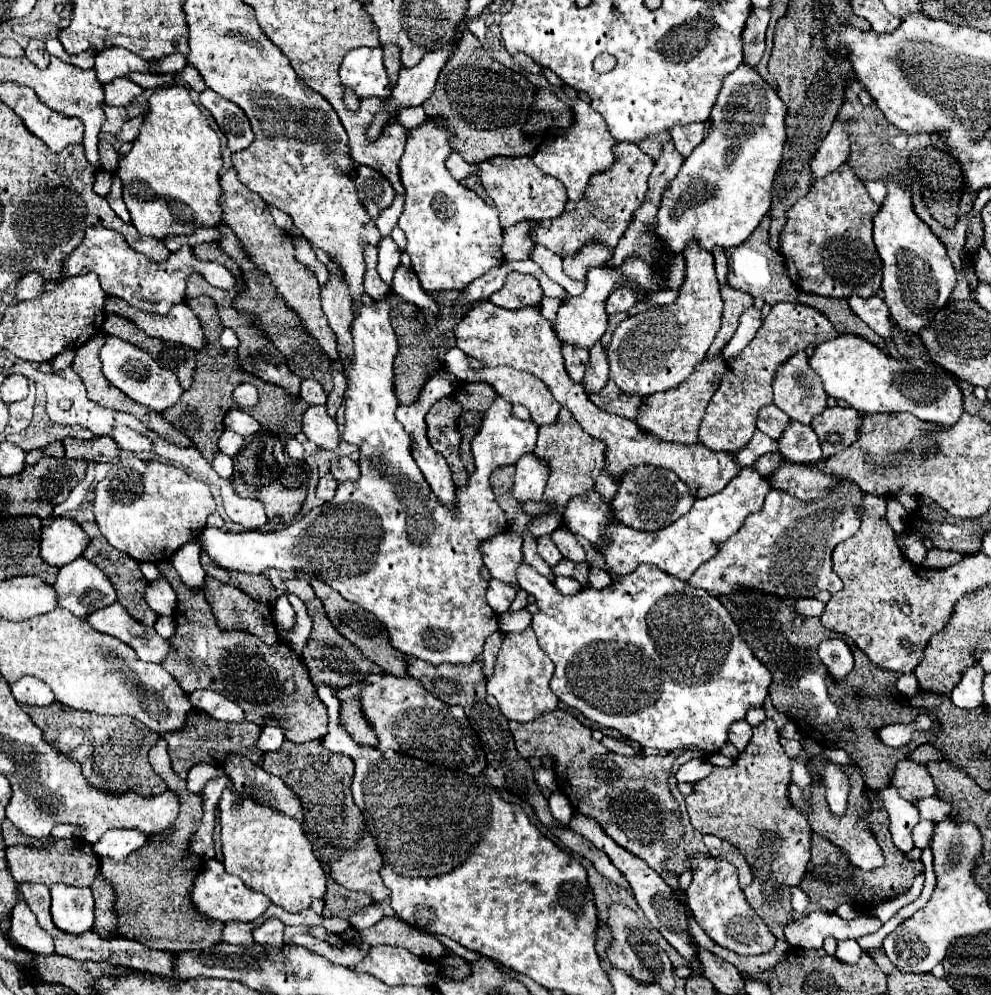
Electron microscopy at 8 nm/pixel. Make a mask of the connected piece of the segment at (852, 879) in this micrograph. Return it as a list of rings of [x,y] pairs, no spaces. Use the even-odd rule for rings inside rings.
[[[868,791],[870,797],[870,809],[872,809],[872,831],[876,831],[876,839],[882,847],[884,857],[884,865],[874,869],[874,871],[862,871],[856,869],[848,863],[848,859],[844,857],[844,853],[840,853],[840,849],[836,849],[834,845],[830,845],[826,839],[822,839],[818,833],[812,833],[812,849],[810,849],[810,861],[804,873],[804,879],[800,883],[800,889],[810,897],[810,901],[814,901],[822,911],[834,913],[838,909],[838,905],[842,903],[852,903],[856,909],[862,909],[862,913],[868,913],[868,907],[876,907],[880,901],[892,899],[898,893],[904,893],[910,889],[914,877],[918,871],[924,869],[922,861],[910,861],[900,849],[896,849],[890,831],[888,831],[888,813],[886,809],[880,805],[880,797],[872,791]]]

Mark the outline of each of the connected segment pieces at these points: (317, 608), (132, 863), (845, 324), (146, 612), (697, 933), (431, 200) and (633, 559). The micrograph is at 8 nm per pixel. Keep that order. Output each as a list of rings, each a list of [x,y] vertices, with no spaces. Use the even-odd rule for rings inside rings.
[[[294,577],[294,579],[288,579],[286,581],[286,587],[288,587],[288,591],[292,591],[292,593],[296,593],[304,603],[306,603],[306,607],[308,607],[308,613],[310,613],[310,617],[312,617],[312,633],[310,633],[310,637],[308,637],[308,643],[306,643],[306,647],[304,647],[304,651],[302,651],[302,661],[304,661],[304,665],[308,667],[308,671],[310,671],[310,679],[312,679],[312,683],[318,687],[320,683],[324,683],[324,685],[328,685],[328,687],[332,687],[332,689],[342,689],[342,687],[348,687],[348,685],[352,685],[352,683],[362,683],[370,673],[384,673],[380,667],[376,667],[370,659],[366,659],[362,653],[360,653],[360,649],[356,649],[352,643],[348,643],[346,641],[346,637],[342,637],[336,629],[334,629],[334,625],[328,621],[328,617],[326,617],[326,609],[324,609],[324,605],[318,601],[318,597],[316,597],[316,593],[314,593],[314,589],[312,589],[312,585],[308,583],[308,579],[306,577]]]
[[[164,739],[150,749],[148,759],[152,769],[166,781],[168,789],[180,793],[180,815],[178,819],[164,829],[162,833],[150,835],[148,845],[130,853],[128,857],[114,861],[110,857],[100,859],[100,873],[112,881],[118,899],[116,899],[116,913],[118,913],[118,931],[126,939],[140,941],[152,949],[162,951],[186,951],[186,949],[206,949],[208,943],[220,943],[224,921],[210,919],[202,915],[192,905],[192,887],[194,879],[204,869],[204,859],[190,853],[190,837],[196,833],[198,823],[202,819],[202,797],[188,793],[184,789],[184,781],[176,777],[168,757],[168,745]]]
[[[800,293],[798,301],[806,303],[806,305],[812,305],[812,307],[818,307],[820,311],[824,311],[824,315],[838,329],[838,333],[860,335],[866,341],[874,343],[884,353],[888,353],[886,341],[880,335],[876,335],[872,329],[868,329],[868,325],[850,309],[846,299],[826,299],[826,297],[816,297],[816,295],[808,295],[808,293]]]
[[[94,521],[84,523],[82,529],[84,529],[86,535],[90,537],[90,545],[88,545],[86,551],[82,553],[82,557],[86,557],[88,561],[92,561],[94,565],[98,565],[98,567],[110,577],[110,581],[114,583],[116,593],[118,593],[118,603],[122,603],[122,605],[128,609],[128,613],[132,613],[132,617],[136,617],[138,621],[144,621],[146,625],[154,625],[156,619],[158,619],[158,615],[150,609],[150,605],[148,605],[146,599],[144,599],[144,589],[148,587],[148,581],[146,581],[146,577],[140,573],[140,563],[136,563],[136,559],[132,559],[132,557],[120,553],[118,549],[114,549],[114,547],[104,539],[104,535],[100,533],[100,529],[98,529],[98,525],[96,525]]]
[[[556,709],[552,713],[544,713],[542,717],[520,723],[520,721],[510,721],[510,731],[516,741],[516,749],[522,757],[526,759],[542,759],[546,755],[554,757],[554,771],[556,771],[556,783],[562,793],[568,795],[572,807],[576,813],[594,817],[602,829],[624,849],[630,853],[638,855],[644,859],[652,869],[656,869],[662,879],[676,891],[680,901],[686,905],[686,915],[688,915],[688,925],[694,941],[712,951],[714,955],[722,957],[724,961],[732,963],[740,973],[746,975],[758,975],[766,969],[772,969],[776,963],[786,959],[786,953],[790,945],[786,941],[776,941],[774,949],[770,949],[764,955],[754,955],[754,957],[742,957],[738,953],[728,951],[726,947],[720,947],[714,943],[696,923],[692,917],[692,911],[688,909],[686,901],[686,891],[680,889],[678,875],[674,875],[670,869],[666,869],[666,859],[674,857],[678,851],[678,845],[684,841],[684,825],[682,825],[682,813],[678,809],[676,799],[670,793],[668,787],[668,777],[670,769],[674,765],[674,759],[682,751],[672,751],[666,755],[634,755],[634,757],[624,757],[618,753],[608,751],[600,741],[592,739],[592,729],[582,725],[576,717],[570,713]]]
[[[422,107],[398,109],[398,121],[404,123],[406,129],[412,129],[408,133],[406,149],[400,159],[400,179],[406,189],[406,203],[398,227],[408,239],[406,253],[432,253],[434,257],[434,269],[432,257],[412,257],[412,269],[416,271],[424,291],[432,293],[450,289],[448,275],[458,275],[458,271],[460,277],[452,277],[452,289],[462,291],[474,279],[502,265],[502,225],[498,221],[496,205],[488,205],[482,197],[460,185],[448,173],[444,167],[444,161],[450,153],[448,131],[434,119],[426,119],[428,117]],[[444,269],[450,273],[444,273]]]
[[[744,469],[728,487],[724,487],[724,491],[706,499],[696,499],[686,515],[660,531],[638,531],[622,523],[608,525],[606,537],[610,543],[602,549],[602,555],[616,575],[628,575],[640,563],[652,563],[658,569],[686,581],[704,561],[712,559],[716,551],[720,551],[724,541],[728,541],[744,525],[748,515],[762,511],[768,491],[770,481],[766,477],[760,477],[754,469]]]

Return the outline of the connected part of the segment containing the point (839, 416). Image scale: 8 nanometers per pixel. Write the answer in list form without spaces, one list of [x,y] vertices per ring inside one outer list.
[[[826,407],[824,413],[816,415],[810,427],[816,431],[822,451],[826,457],[838,453],[842,447],[848,447],[852,439],[856,439],[860,423],[860,413],[854,409],[842,407]]]

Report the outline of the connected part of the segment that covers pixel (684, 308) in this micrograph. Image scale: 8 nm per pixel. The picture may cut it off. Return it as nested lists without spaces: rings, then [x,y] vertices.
[[[690,241],[684,249],[686,281],[680,297],[662,307],[650,307],[634,317],[624,319],[608,345],[610,379],[628,395],[652,395],[676,389],[692,369],[706,357],[720,327],[722,299],[714,271],[712,253],[704,253],[700,241]]]

